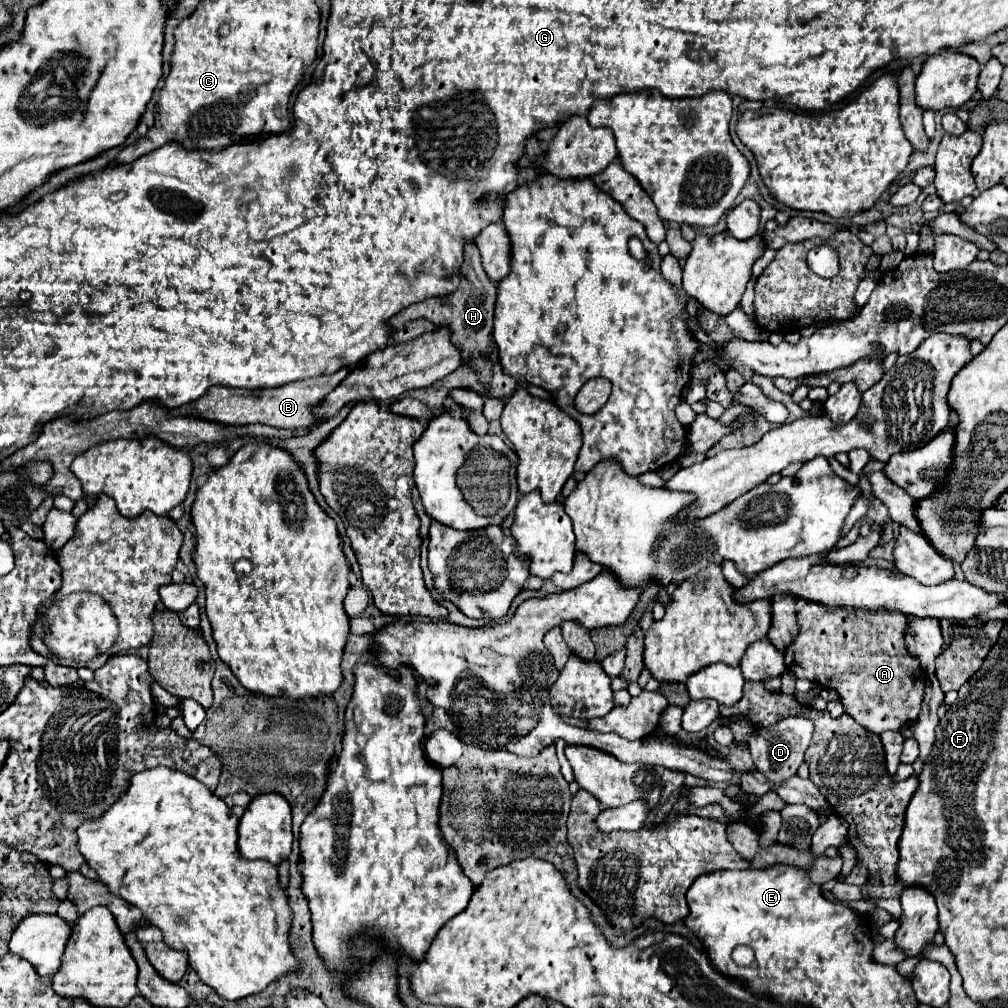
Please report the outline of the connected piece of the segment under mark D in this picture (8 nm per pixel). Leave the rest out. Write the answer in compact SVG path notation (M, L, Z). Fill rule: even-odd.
M786 717L784 721L776 723L772 729L754 731L748 741L748 749L752 753L756 769L760 773L764 773L770 781L776 781L776 783L786 781L788 777L796 775L798 767L804 761L804 751L810 745L812 731L814 731L814 725L806 717Z

